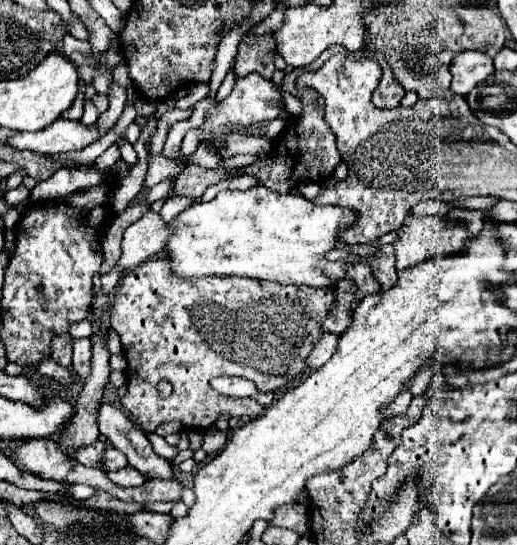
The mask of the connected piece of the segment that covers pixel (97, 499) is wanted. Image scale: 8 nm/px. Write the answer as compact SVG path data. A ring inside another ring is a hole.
M97 491L93 496L86 500L77 500L83 506L98 508L100 510L108 510L114 512L124 512L133 514L142 511L143 505L136 502L124 502L112 497L104 491Z

